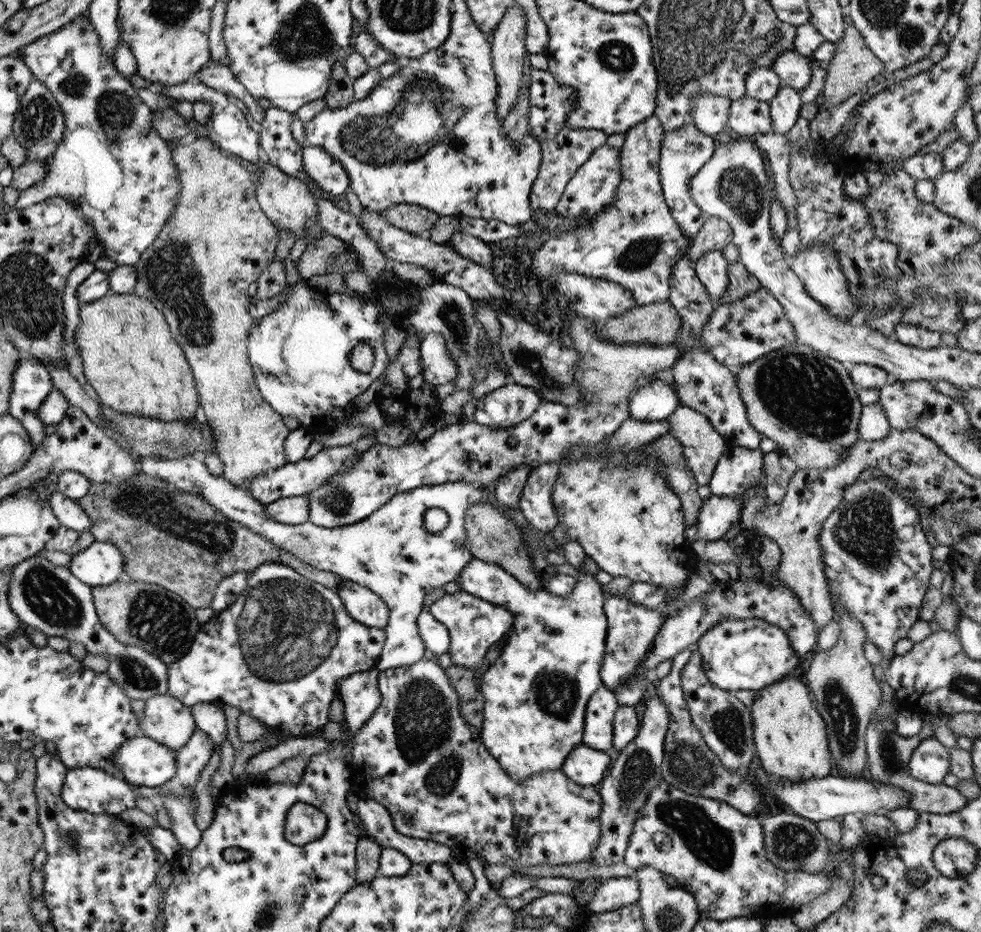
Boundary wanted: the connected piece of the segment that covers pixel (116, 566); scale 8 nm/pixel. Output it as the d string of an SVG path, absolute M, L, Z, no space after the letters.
M95 540L72 556L68 570L88 586L106 586L124 578L125 557L115 544Z

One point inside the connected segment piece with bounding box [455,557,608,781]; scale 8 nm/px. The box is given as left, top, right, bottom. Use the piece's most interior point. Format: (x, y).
(536, 692)

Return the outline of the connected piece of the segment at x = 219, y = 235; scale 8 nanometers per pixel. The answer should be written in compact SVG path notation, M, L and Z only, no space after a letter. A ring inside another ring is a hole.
M203 137L186 138L174 149L171 150L172 162L178 170L178 182L180 182L180 197L176 197L176 207L169 216L165 226L160 229L156 240L148 247L148 250L142 253L140 259L135 265L138 274L138 282L134 286L133 293L136 296L144 297L152 302L154 306L165 316L171 334L174 340L178 342L182 348L186 360L188 360L192 374L194 374L194 382L196 382L196 390L200 396L200 404L202 404L202 416L206 419L206 423L211 426L215 432L214 439L216 439L216 452L219 454L220 461L223 465L222 477L235 488L246 487L256 476L260 474L268 474L288 464L283 458L285 454L285 441L289 436L289 430L284 424L284 420L278 412L274 412L272 407L262 396L259 388L257 387L254 372L250 360L248 360L248 335L250 335L250 327L254 324L252 316L250 316L250 307L253 304L248 291L248 286L252 282L257 282L260 273L268 268L268 262L272 261L275 256L276 247L279 240L279 232L277 227L267 218L263 210L260 208L258 198L256 198L256 185L254 183L254 176L250 174L246 168L238 163L231 155L222 152L218 149L219 146L213 143L210 139Z

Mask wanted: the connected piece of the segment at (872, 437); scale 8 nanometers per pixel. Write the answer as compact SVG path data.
M878 401L861 407L859 419L859 440L868 444L888 437L891 426L884 407Z

